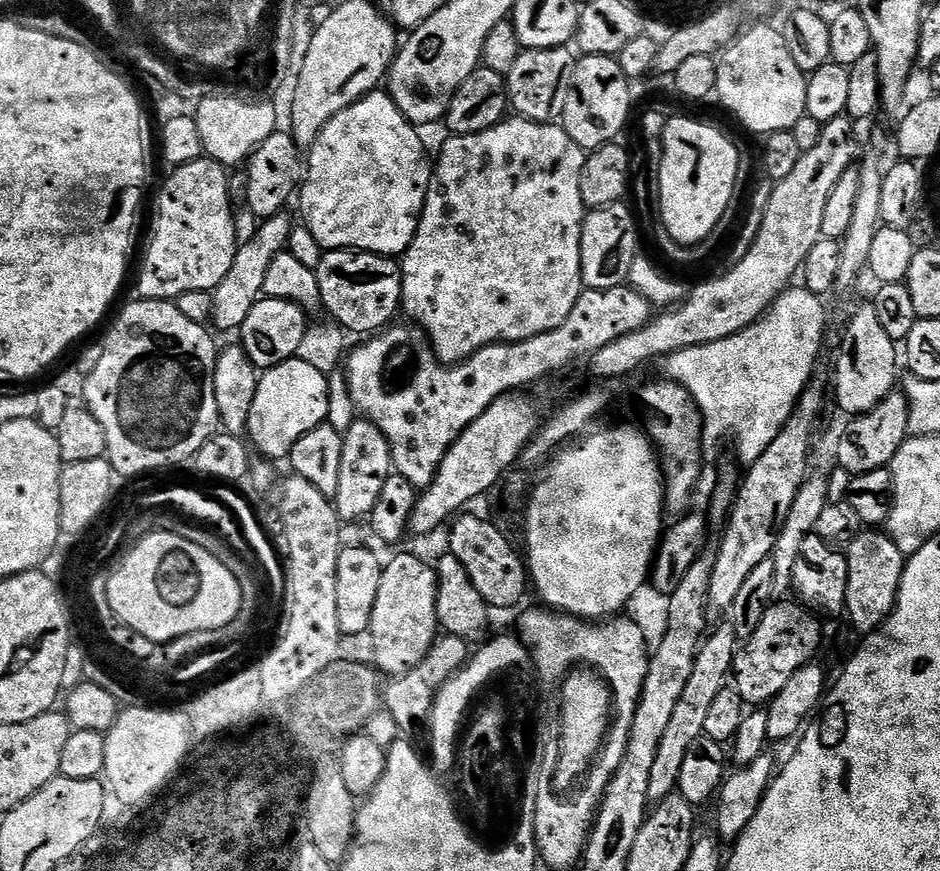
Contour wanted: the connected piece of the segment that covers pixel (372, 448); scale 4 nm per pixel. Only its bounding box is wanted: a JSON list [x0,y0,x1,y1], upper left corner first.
[334,418,394,521]

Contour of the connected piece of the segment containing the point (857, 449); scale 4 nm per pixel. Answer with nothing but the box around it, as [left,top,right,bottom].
[835,390,909,477]

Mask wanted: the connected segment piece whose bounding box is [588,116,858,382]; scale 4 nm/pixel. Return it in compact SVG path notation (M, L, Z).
M844 116L825 124L818 146L801 155L798 166L794 166L788 177L775 181L772 197L766 206L766 218L762 218L762 230L758 230L758 238L754 238L754 246L750 246L742 262L731 265L727 269L729 272L698 285L685 300L683 297L675 306L653 315L646 326L591 353L588 368L600 379L597 381L616 382L612 380L638 371L655 356L667 358L684 348L713 344L756 323L795 281L792 279L795 276L797 279L806 262L806 254L810 254L822 239L820 231L826 198L830 198L830 190L838 186L838 178L853 167L858 156L856 132L852 128L855 128L853 121Z

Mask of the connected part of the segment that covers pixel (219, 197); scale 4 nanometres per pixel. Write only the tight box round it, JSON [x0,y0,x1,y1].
[135,158,238,300]

